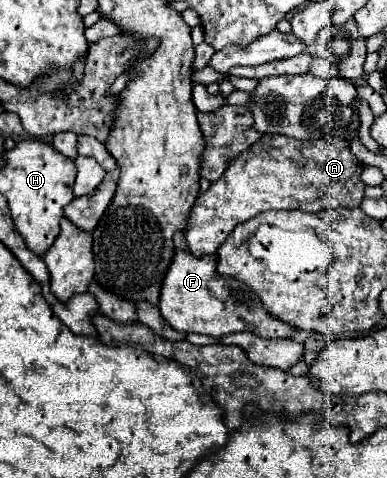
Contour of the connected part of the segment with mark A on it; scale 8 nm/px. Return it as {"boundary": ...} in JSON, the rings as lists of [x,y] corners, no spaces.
{"boundary":[[[264,134],[252,148],[230,160],[224,174],[196,198],[186,226],[188,248],[194,256],[216,254],[236,224],[266,210],[358,208],[366,188],[360,178],[362,168],[344,138],[296,140],[282,134]]]}

